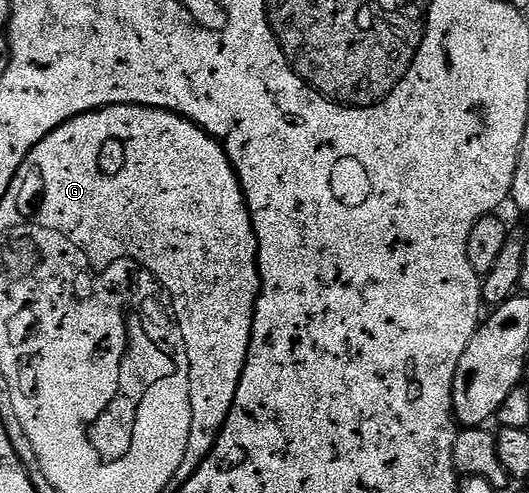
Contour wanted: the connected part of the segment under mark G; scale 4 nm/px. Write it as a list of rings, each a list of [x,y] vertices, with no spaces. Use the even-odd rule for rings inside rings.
[[[114,105],[113,107],[100,107],[96,111],[87,111],[82,113],[78,117],[74,117],[70,121],[66,121],[62,125],[58,125],[58,129],[54,129],[54,133],[50,133],[42,137],[39,142],[33,144],[30,149],[30,153],[27,158],[28,165],[36,163],[40,169],[42,169],[42,175],[44,175],[44,169],[46,169],[46,209],[42,209],[42,221],[44,223],[50,223],[48,227],[56,227],[56,230],[64,231],[65,234],[70,234],[72,237],[78,237],[75,241],[80,241],[80,235],[82,235],[82,241],[94,241],[92,245],[91,256],[94,257],[95,264],[98,263],[108,263],[108,259],[116,259],[116,255],[125,255],[124,253],[124,233],[130,237],[140,237],[140,249],[144,249],[146,253],[152,253],[152,270],[153,269],[162,269],[164,275],[168,277],[170,281],[170,288],[172,288],[173,295],[176,295],[176,301],[178,301],[179,309],[190,309],[190,333],[194,333],[194,325],[198,327],[196,331],[198,333],[206,333],[206,335],[220,335],[220,349],[230,343],[230,363],[228,365],[228,381],[236,375],[242,375],[244,372],[244,366],[246,365],[246,357],[248,356],[248,350],[250,349],[250,341],[252,340],[252,326],[254,325],[254,313],[256,312],[256,302],[260,300],[260,266],[258,265],[258,241],[256,240],[256,234],[254,233],[254,225],[252,224],[252,218],[248,212],[248,206],[244,200],[244,190],[240,187],[240,182],[236,176],[236,170],[232,167],[232,162],[228,159],[228,154],[224,151],[224,144],[220,142],[219,139],[215,139],[212,135],[207,135],[202,128],[200,128],[196,123],[192,123],[189,119],[185,119],[183,115],[175,115],[173,111],[163,111],[157,107],[139,107],[138,105]],[[78,223],[82,225],[88,225],[92,227],[90,233],[84,233],[84,231],[73,231],[67,230],[68,227],[78,227]]]

